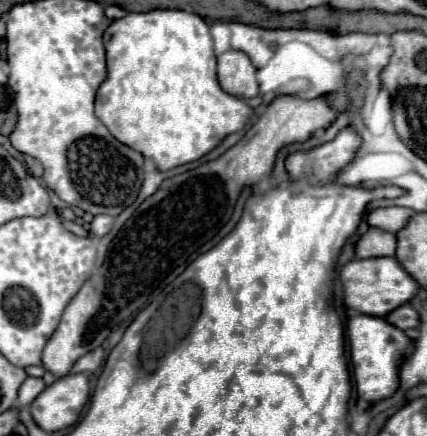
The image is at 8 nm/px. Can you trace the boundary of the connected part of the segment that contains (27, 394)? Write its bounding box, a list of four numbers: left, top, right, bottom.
[18,378,46,406]

